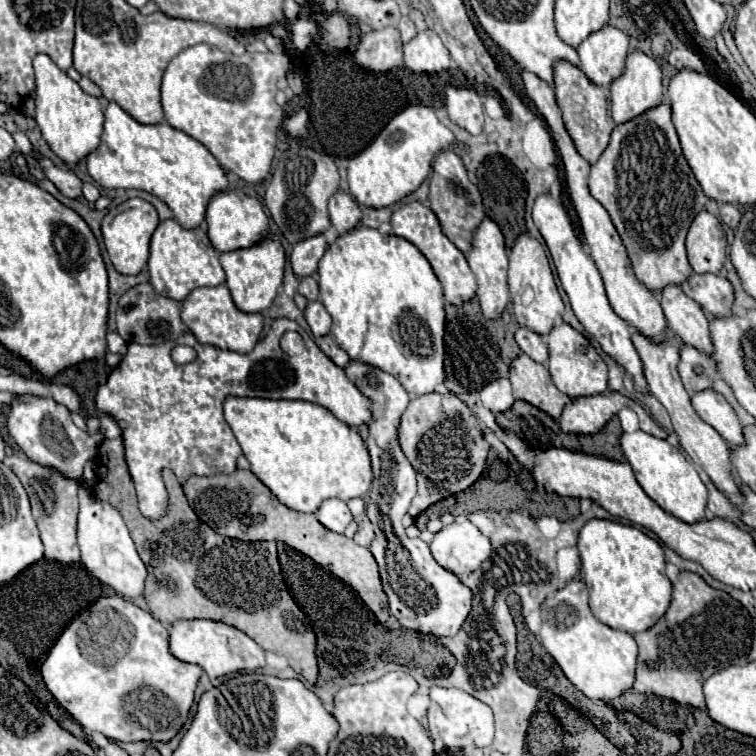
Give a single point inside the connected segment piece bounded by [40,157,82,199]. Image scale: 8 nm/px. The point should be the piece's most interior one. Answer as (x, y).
(69, 185)

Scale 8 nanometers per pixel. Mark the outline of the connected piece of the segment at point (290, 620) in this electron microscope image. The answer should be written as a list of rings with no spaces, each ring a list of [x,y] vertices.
[[[122,437],[106,439],[98,449],[96,495],[100,499],[106,499],[108,503],[114,503],[114,507],[118,507],[118,511],[122,513],[122,517],[130,529],[130,537],[136,545],[140,559],[146,565],[146,571],[148,571],[146,585],[144,585],[144,599],[146,599],[146,605],[150,607],[150,613],[164,627],[170,627],[178,619],[210,619],[210,621],[222,621],[226,625],[232,625],[232,627],[244,631],[262,649],[284,655],[294,671],[302,673],[302,677],[308,683],[316,683],[316,675],[318,675],[316,653],[314,653],[316,651],[316,635],[314,635],[312,627],[308,629],[308,619],[298,609],[298,605],[294,603],[294,599],[290,597],[290,593],[286,589],[286,583],[282,579],[282,571],[278,565],[278,557],[276,557],[276,543],[274,541],[246,543],[246,541],[238,541],[238,539],[230,539],[230,537],[222,537],[222,535],[214,533],[190,509],[190,505],[184,497],[182,485],[178,483],[176,475],[170,469],[166,469],[166,471],[162,471],[162,477],[164,477],[166,491],[168,491],[168,509],[166,509],[164,517],[152,521],[152,519],[144,517],[138,509],[134,483],[132,483],[132,477],[128,473],[128,465],[124,459]]]

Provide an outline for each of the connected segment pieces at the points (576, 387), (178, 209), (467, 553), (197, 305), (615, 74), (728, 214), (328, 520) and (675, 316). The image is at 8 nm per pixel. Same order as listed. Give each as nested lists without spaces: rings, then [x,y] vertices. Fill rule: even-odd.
[[[560,323],[560,325],[552,327],[552,331],[546,335],[546,343],[548,343],[548,353],[550,353],[548,371],[550,371],[556,387],[560,391],[564,391],[568,397],[596,395],[596,393],[604,393],[608,389],[606,387],[608,385],[608,367],[604,363],[604,359],[594,349],[594,345],[582,333],[578,333],[572,325]]]
[[[114,101],[104,109],[102,141],[98,149],[86,157],[86,165],[90,177],[106,189],[140,189],[160,197],[186,229],[202,225],[210,197],[228,187],[224,169],[200,141],[168,123],[138,123]]]
[[[468,519],[438,531],[430,543],[434,559],[456,575],[470,573],[490,557],[490,541]]]
[[[226,285],[194,289],[182,301],[182,321],[200,343],[208,343],[218,349],[230,349],[236,353],[250,353],[256,347],[264,327],[264,317],[260,313],[244,313],[234,305]]]
[[[606,25],[602,31],[596,31],[580,43],[578,55],[580,69],[586,77],[600,87],[610,87],[610,83],[624,73],[628,37],[620,29]]]
[[[720,203],[720,217],[722,217],[722,221],[724,221],[728,227],[734,229],[734,227],[738,225],[742,213],[740,213],[740,209],[738,209],[736,205],[732,205],[732,203]]]
[[[326,499],[316,511],[316,519],[334,533],[344,533],[348,523],[352,521],[352,513],[340,499]]]
[[[670,285],[662,289],[660,305],[674,335],[678,335],[686,345],[712,355],[714,343],[710,339],[708,319],[698,303],[694,303],[694,299],[686,297],[678,285]]]

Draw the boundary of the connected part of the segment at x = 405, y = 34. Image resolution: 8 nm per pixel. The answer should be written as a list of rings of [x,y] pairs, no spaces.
[[[402,17],[398,29],[400,29],[400,33],[402,33],[402,41],[404,41],[404,43],[410,41],[410,39],[416,35],[416,27],[414,27],[414,23],[410,21],[410,17]]]

